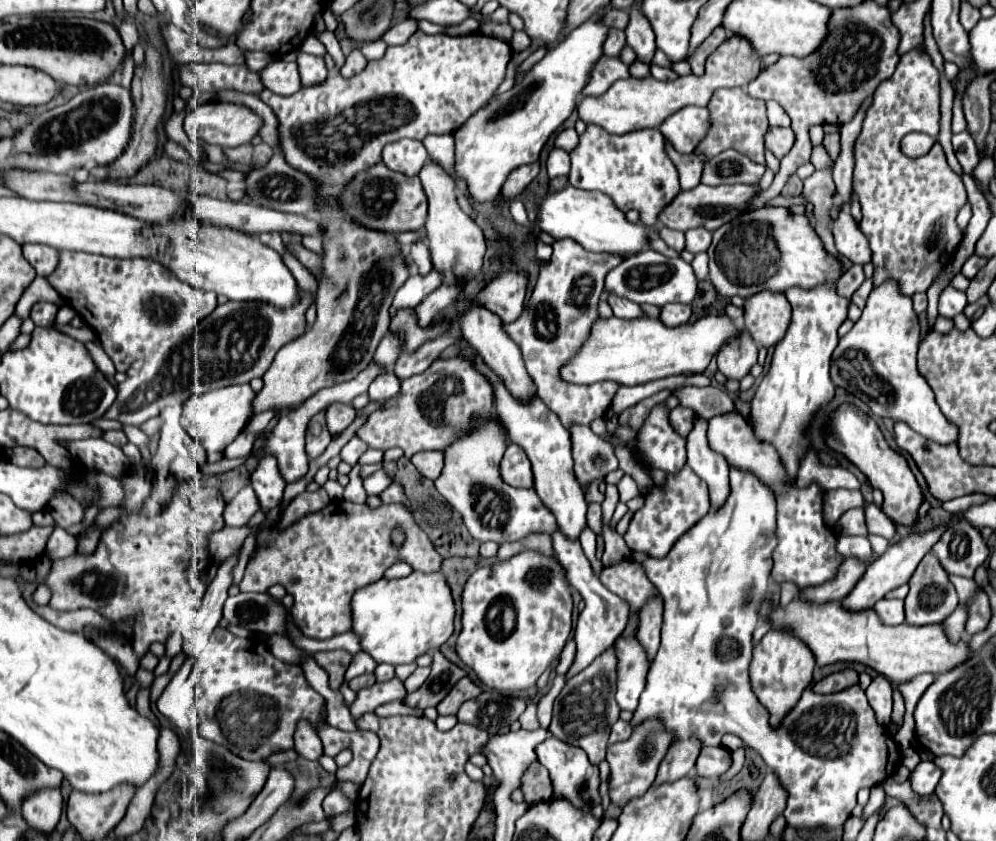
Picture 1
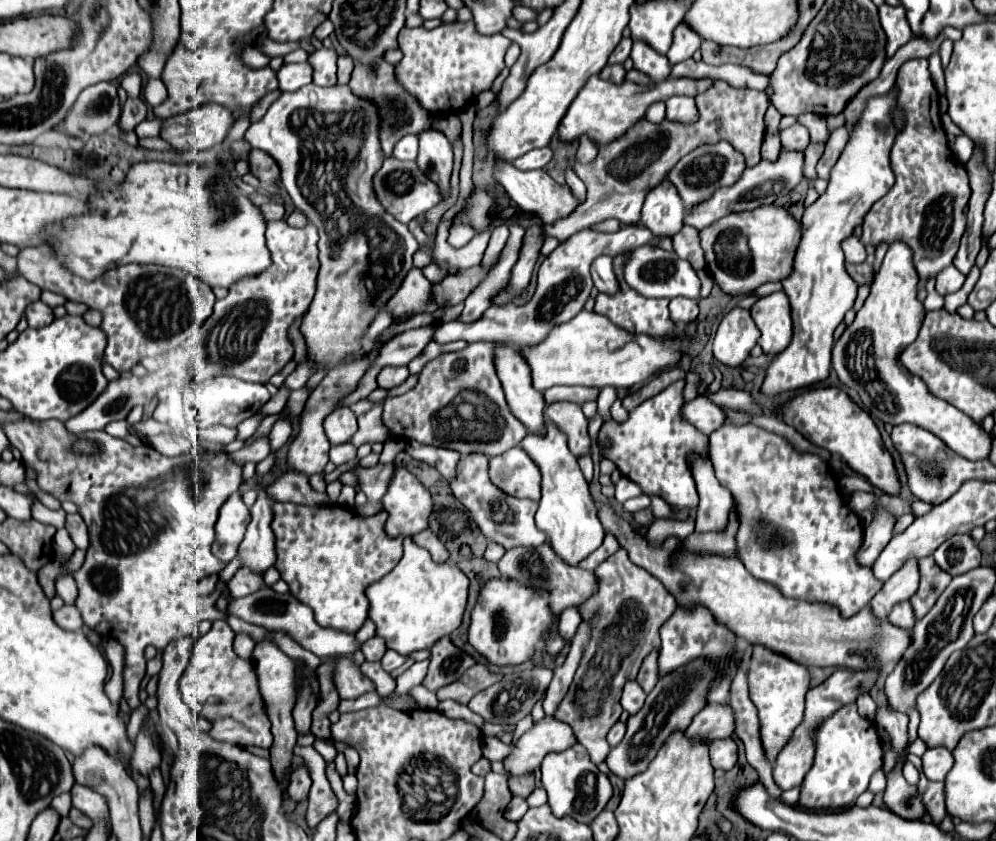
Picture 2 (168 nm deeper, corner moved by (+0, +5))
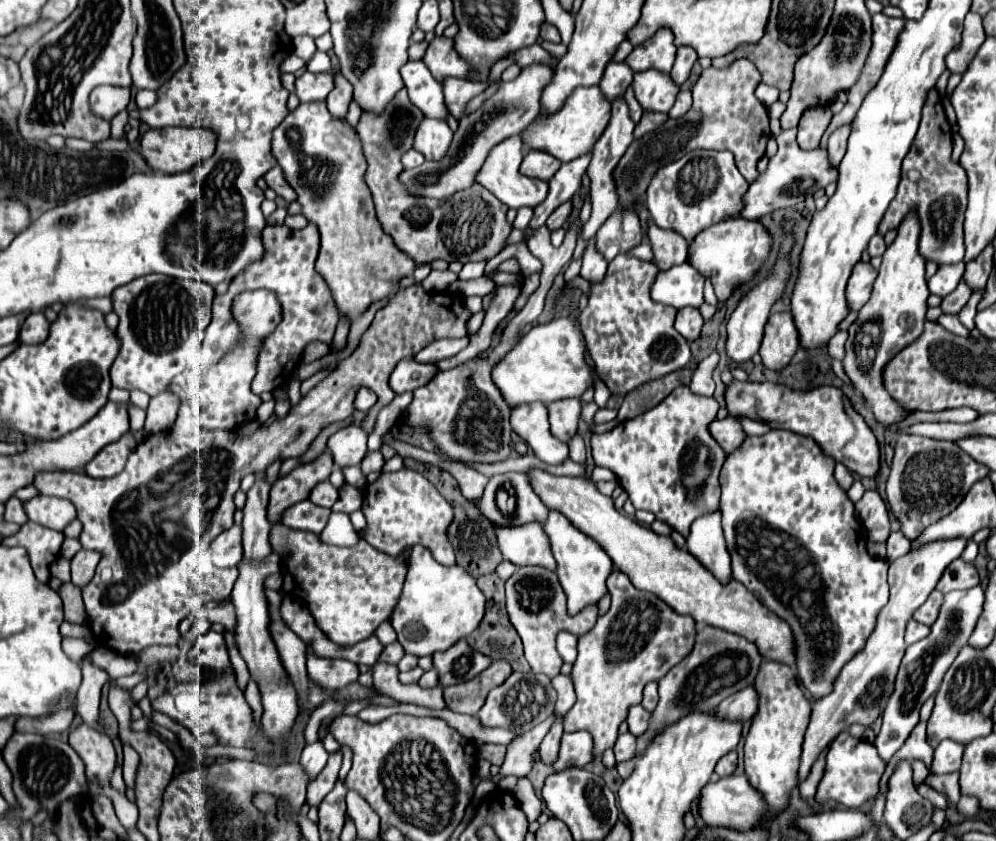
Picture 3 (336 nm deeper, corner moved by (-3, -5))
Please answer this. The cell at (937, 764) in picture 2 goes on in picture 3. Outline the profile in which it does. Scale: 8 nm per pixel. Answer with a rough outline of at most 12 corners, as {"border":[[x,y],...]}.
{"border":[[943,740],[935,748],[933,772],[959,770],[963,750],[959,742]]}

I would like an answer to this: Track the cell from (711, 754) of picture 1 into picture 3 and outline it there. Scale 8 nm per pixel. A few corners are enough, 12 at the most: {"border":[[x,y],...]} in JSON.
{"border":[[733,750],[717,762],[717,776],[731,776],[737,768]]}

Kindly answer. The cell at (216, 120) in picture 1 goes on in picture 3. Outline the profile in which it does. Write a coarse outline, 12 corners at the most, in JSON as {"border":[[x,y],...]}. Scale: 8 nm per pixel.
{"border":[[203,128],[147,130],[139,154],[151,170],[177,174],[215,152]]}

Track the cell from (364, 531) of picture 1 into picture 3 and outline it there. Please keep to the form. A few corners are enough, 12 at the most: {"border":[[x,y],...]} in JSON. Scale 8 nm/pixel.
{"border":[[271,528],[283,590],[339,646],[369,638],[410,556]]}

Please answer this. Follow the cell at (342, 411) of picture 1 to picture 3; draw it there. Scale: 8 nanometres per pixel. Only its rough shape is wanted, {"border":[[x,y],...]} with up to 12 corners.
{"border":[[349,424],[329,438],[339,468],[361,464],[367,432]]}

